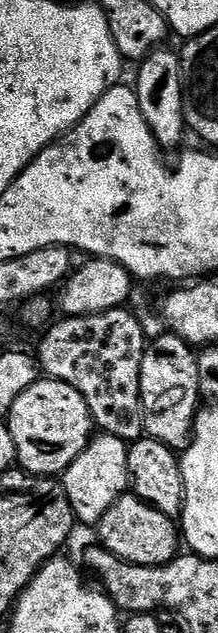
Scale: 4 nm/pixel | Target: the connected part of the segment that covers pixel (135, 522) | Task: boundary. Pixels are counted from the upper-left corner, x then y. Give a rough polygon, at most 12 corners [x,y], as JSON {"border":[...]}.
{"border":[[132,493],[97,524],[100,546],[133,566],[176,558],[176,522]]}

